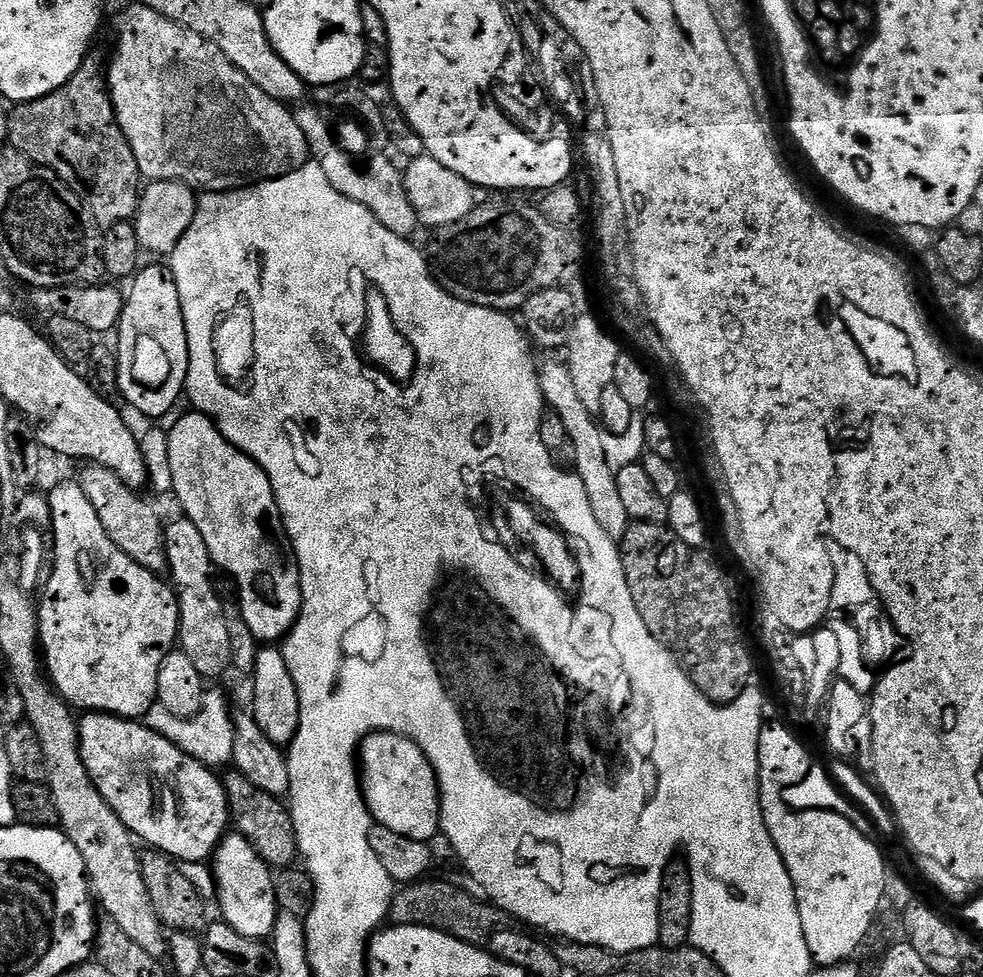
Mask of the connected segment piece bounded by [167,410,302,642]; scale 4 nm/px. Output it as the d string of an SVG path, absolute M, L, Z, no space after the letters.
M188 410L167 429L169 442L169 462L173 474L174 499L180 503L183 515L206 538L206 546L212 555L212 563L217 569L225 568L236 579L240 591L238 607L240 617L250 626L257 642L280 642L288 631L296 625L302 606L300 589L300 567L296 561L296 551L288 541L284 519L280 517L280 507L274 498L270 478L246 453L229 444L228 439L216 429L216 423L204 412Z

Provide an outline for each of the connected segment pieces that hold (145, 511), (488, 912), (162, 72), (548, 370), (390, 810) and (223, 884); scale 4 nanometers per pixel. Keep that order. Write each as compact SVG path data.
M84 466L78 476L78 482L90 498L90 506L94 506L98 519L102 522L102 530L134 562L138 562L146 570L157 574L163 573L168 567L168 559L164 553L165 525L160 524L160 516L140 497L137 489L126 486L118 474L99 466Z
M425 878L415 884L409 884L399 889L400 893L392 896L392 906L390 909L390 920L393 925L397 924L424 924L428 928L433 928L439 932L450 934L454 938L458 938L467 944L475 944L484 946L491 941L495 932L503 932L509 927L510 917L508 913L496 907L491 902L483 900L475 900L470 894L466 894L466 890L462 890L459 883L448 880L432 880L433 878Z
M142 2L130 5L116 20L116 49L112 52L112 60L110 56L107 61L106 79L108 81L108 96L112 99L116 121L137 158L138 170L145 181L169 180L170 182L178 182L200 194L233 192L235 188L249 188L252 184L261 184L267 180L282 178L286 174L298 170L303 164L309 163L310 149L306 142L306 134L302 134L302 126L298 126L289 105L270 98L265 92L258 90L258 86L254 86L254 82L250 82L250 78L246 78L246 74L242 74L242 70L234 67L230 58L226 58L226 54L222 54L222 50L218 50L218 46L214 46L206 38L194 34L194 30L158 14L158 10L150 10Z
M541 363L538 371L545 405L551 411L556 412L558 418L562 418L566 432L570 436L570 442L574 445L575 462L572 466L575 475L579 477L586 488L586 496L590 500L590 508L594 512L594 518L597 519L598 526L601 526L612 540L619 542L625 536L632 521L626 514L626 506L623 505L622 498L619 497L616 475L608 466L605 457L602 443L603 429L597 422L594 413L586 410L586 406L582 406L582 398L578 398L578 390L574 386L574 378L570 378L567 363Z
M374 732L364 739L358 749L358 771L364 794L364 803L373 821L394 834L402 834L411 840L427 842L441 831L440 827L440 783L436 781L436 771L430 766L426 754L414 742L396 732Z
M237 832L225 835L214 853L212 869L216 878L217 903L223 923L237 930L246 938L267 941L275 930L278 917L276 882L273 869L254 850L252 845Z

